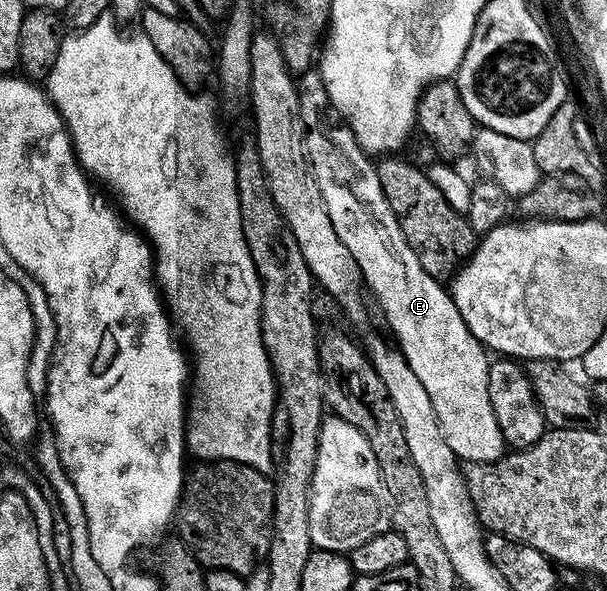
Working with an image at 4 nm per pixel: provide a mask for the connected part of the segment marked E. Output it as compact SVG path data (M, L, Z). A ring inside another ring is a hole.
M317 69L307 70L297 79L296 85L306 139L306 156L310 159L310 169L316 176L316 184L320 184L320 196L324 196L324 208L328 208L328 220L332 220L332 228L336 228L340 244L344 244L344 248L352 252L352 260L356 260L360 268L365 289L374 293L375 300L386 313L386 322L394 332L393 341L397 349L402 351L412 372L416 372L416 380L424 384L424 392L428 392L432 408L436 408L436 420L440 420L444 440L448 440L448 448L452 448L454 457L463 463L494 462L502 457L504 443L488 396L488 368L491 359L486 347L478 343L468 324L464 324L449 289L426 271L424 264L420 264L416 252L408 244L384 196L384 188L380 188L378 168L371 155L362 149L349 126L329 126L322 119L326 110L331 109L331 105L330 97L324 88L324 80L319 76Z

